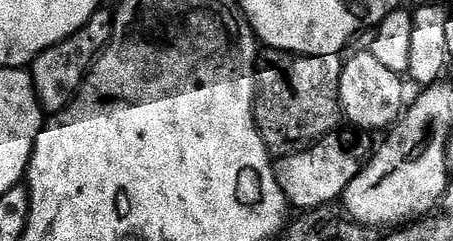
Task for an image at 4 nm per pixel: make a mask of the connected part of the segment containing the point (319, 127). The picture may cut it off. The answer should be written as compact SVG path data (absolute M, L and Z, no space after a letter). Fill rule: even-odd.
M263 51L254 78L254 121L271 157L281 158L308 150L343 123L340 102L341 55L295 56Z

